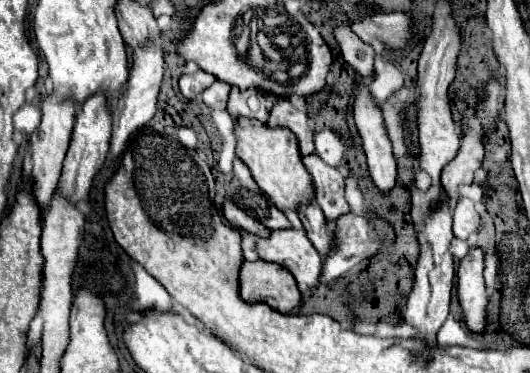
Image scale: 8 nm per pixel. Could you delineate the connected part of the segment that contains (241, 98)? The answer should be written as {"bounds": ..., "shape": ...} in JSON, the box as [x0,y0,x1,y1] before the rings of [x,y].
{"bounds":[228,87,268,121],"shape":[[[232,87],[230,91],[230,99],[228,99],[228,113],[232,117],[244,115],[250,119],[258,119],[258,121],[266,121],[268,117],[268,95],[264,91],[258,91],[254,87],[240,91],[236,87]]]}

